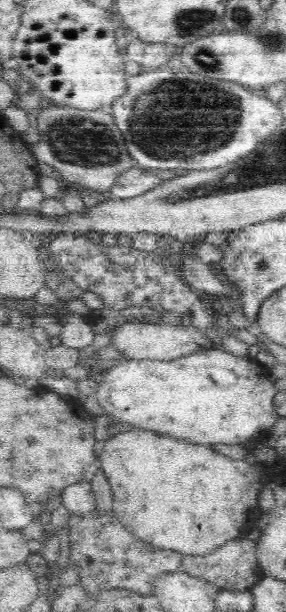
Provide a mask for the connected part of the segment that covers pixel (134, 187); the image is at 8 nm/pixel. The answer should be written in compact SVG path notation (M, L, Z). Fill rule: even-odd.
M139 166L126 170L120 174L116 184L112 186L110 198L132 198L154 190L164 182L162 174L152 174L152 170L142 169ZM144 170L144 172L142 172Z

